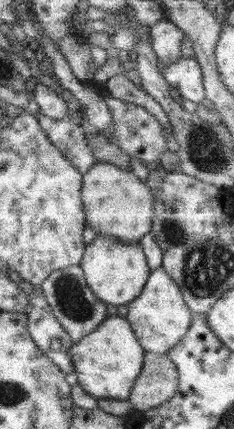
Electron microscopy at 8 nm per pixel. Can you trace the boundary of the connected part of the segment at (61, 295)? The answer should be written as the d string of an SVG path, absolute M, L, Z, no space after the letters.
M71 265L71 267L51 273L39 285L39 288L49 302L53 315L61 322L61 325L72 337L74 343L79 343L83 337L94 333L99 328L99 325L110 316L107 311L112 311L112 309L107 309L107 307L110 307L108 304L95 295L95 292L87 283L84 269L79 265Z

